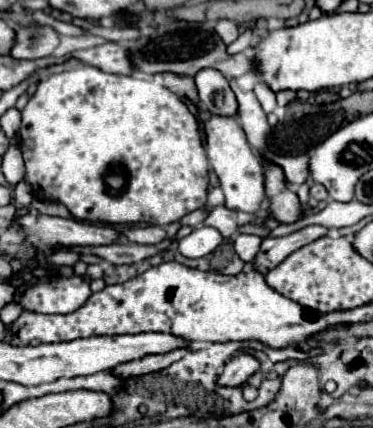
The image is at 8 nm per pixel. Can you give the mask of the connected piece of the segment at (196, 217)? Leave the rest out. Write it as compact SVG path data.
M205 207L205 209L197 209L197 211L193 211L193 213L187 213L185 217L179 219L179 223L181 223L181 225L191 225L191 227L195 227L195 225L199 225L199 223L205 219L205 215L207 215L209 209L211 209L211 207Z

